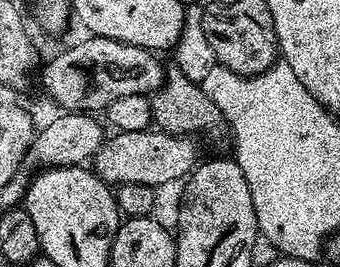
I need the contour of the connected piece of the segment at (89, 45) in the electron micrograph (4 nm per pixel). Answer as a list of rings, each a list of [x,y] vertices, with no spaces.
[[[89,35],[88,40],[80,40],[77,44],[69,46],[65,52],[60,52],[44,69],[41,67],[40,84],[46,96],[60,107],[69,112],[86,112],[89,114],[100,114],[108,109],[110,102],[118,98],[127,98],[129,94],[148,96],[157,92],[164,84],[166,75],[165,65],[160,65],[160,60],[155,51],[138,46],[130,46],[126,42],[118,42],[110,38]]]

